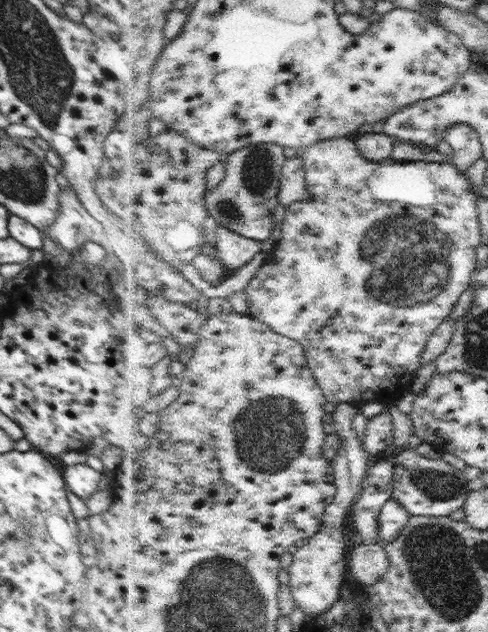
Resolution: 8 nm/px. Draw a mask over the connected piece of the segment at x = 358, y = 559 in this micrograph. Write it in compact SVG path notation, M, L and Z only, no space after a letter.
M382 543L356 545L350 551L349 571L365 586L378 583L391 568L392 559Z

